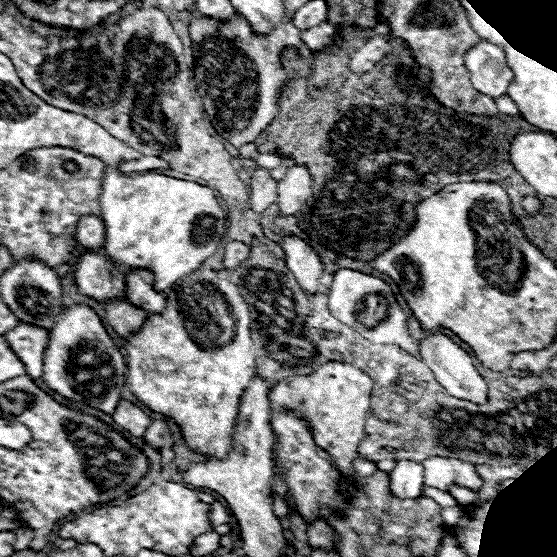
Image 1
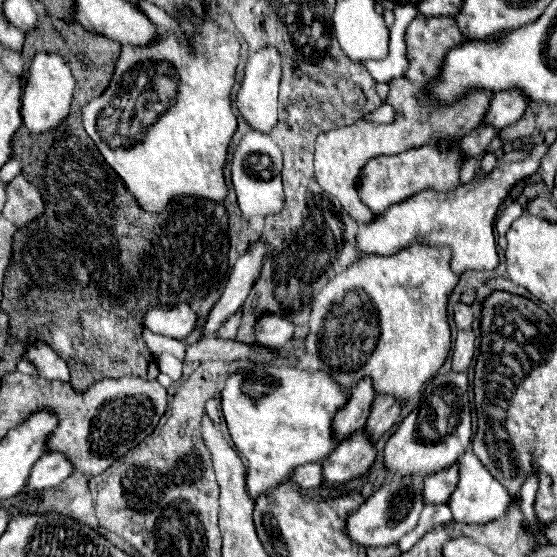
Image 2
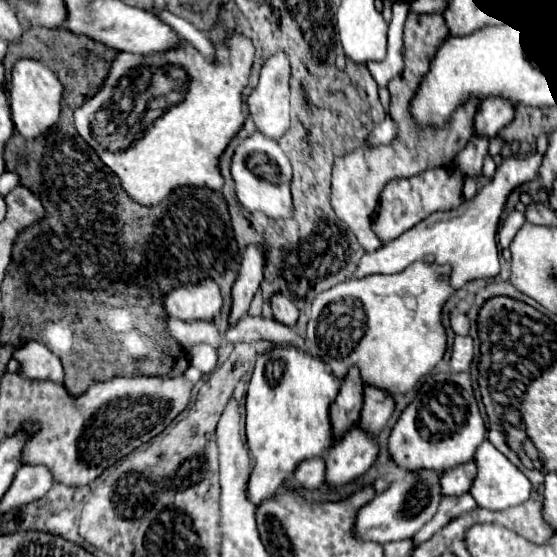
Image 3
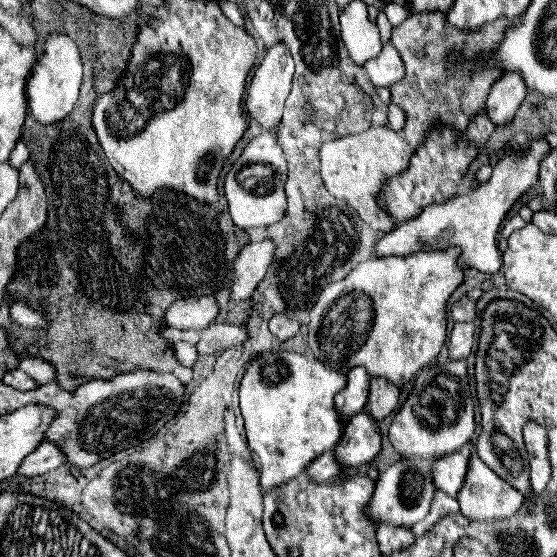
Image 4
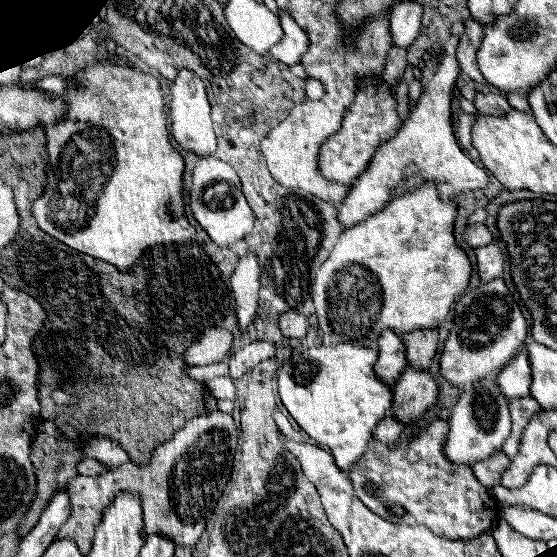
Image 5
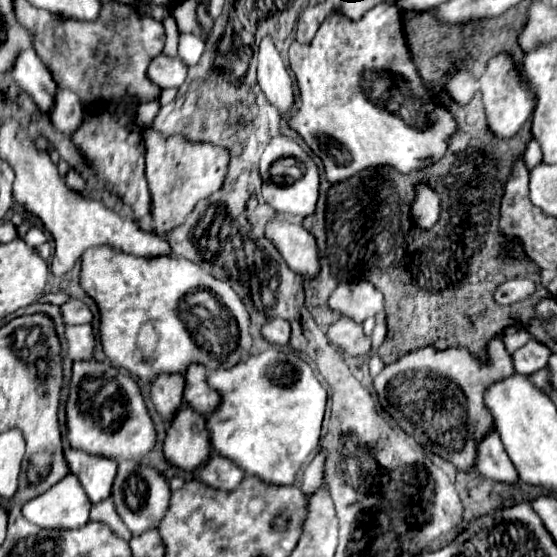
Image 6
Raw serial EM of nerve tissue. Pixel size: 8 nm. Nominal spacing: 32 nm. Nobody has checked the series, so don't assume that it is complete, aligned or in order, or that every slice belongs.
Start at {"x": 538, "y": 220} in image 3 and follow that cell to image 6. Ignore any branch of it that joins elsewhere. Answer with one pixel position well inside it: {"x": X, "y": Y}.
{"x": 1, "y": 235}

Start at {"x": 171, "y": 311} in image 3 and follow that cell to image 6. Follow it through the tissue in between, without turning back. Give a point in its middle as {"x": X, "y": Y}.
{"x": 361, "y": 301}

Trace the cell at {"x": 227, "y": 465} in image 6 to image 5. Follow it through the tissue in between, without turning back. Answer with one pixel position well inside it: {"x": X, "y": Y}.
{"x": 389, "y": 431}

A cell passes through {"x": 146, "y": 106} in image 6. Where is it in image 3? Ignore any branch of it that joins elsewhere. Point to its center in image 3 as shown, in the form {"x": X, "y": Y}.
{"x": 387, "y": 133}

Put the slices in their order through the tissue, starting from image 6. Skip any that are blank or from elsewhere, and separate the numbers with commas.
6, 1, 4, 5, 2, 3

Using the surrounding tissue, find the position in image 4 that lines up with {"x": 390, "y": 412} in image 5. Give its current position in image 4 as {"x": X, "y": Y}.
{"x": 329, "y": 451}

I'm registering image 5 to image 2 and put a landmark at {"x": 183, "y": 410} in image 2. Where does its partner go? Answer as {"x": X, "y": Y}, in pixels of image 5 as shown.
{"x": 253, "y": 428}

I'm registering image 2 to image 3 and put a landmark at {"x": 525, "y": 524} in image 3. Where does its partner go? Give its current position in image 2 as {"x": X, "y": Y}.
{"x": 498, "y": 538}

